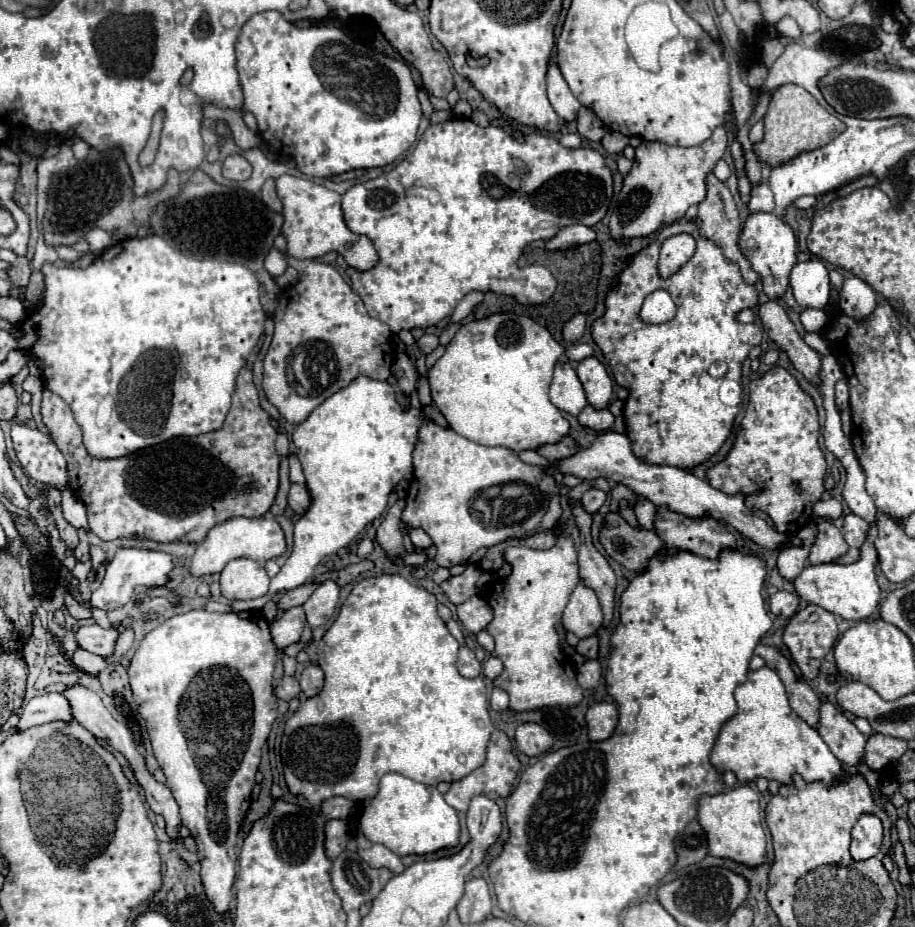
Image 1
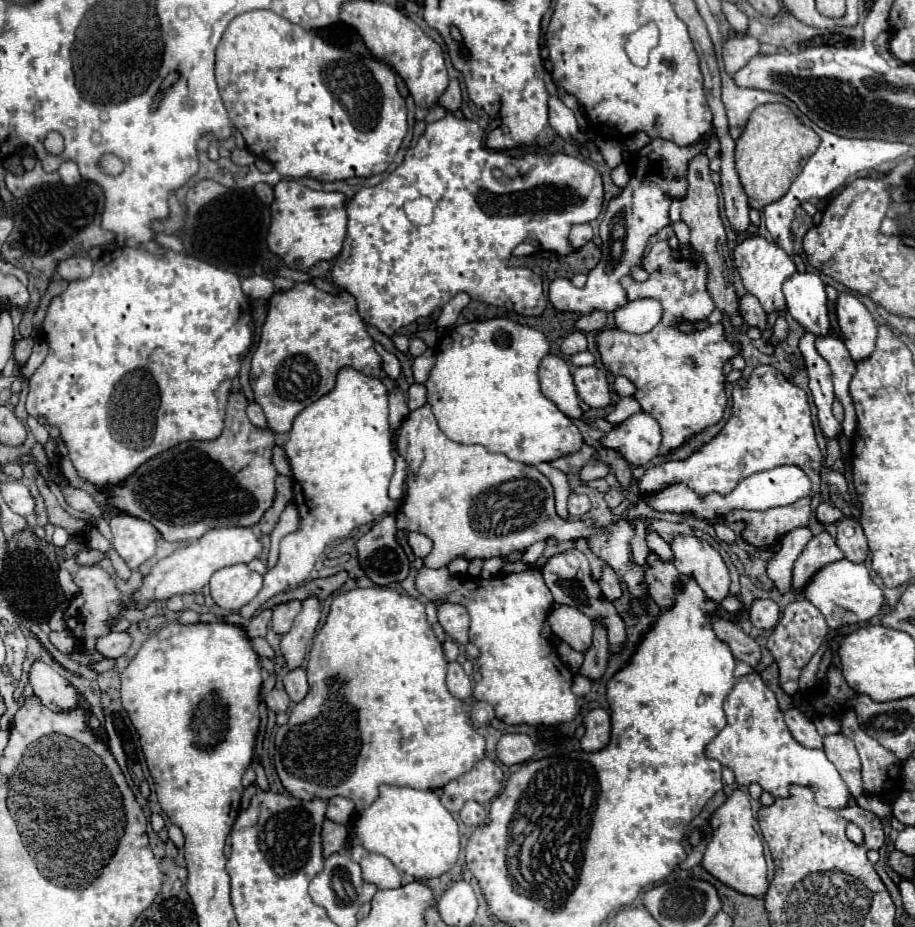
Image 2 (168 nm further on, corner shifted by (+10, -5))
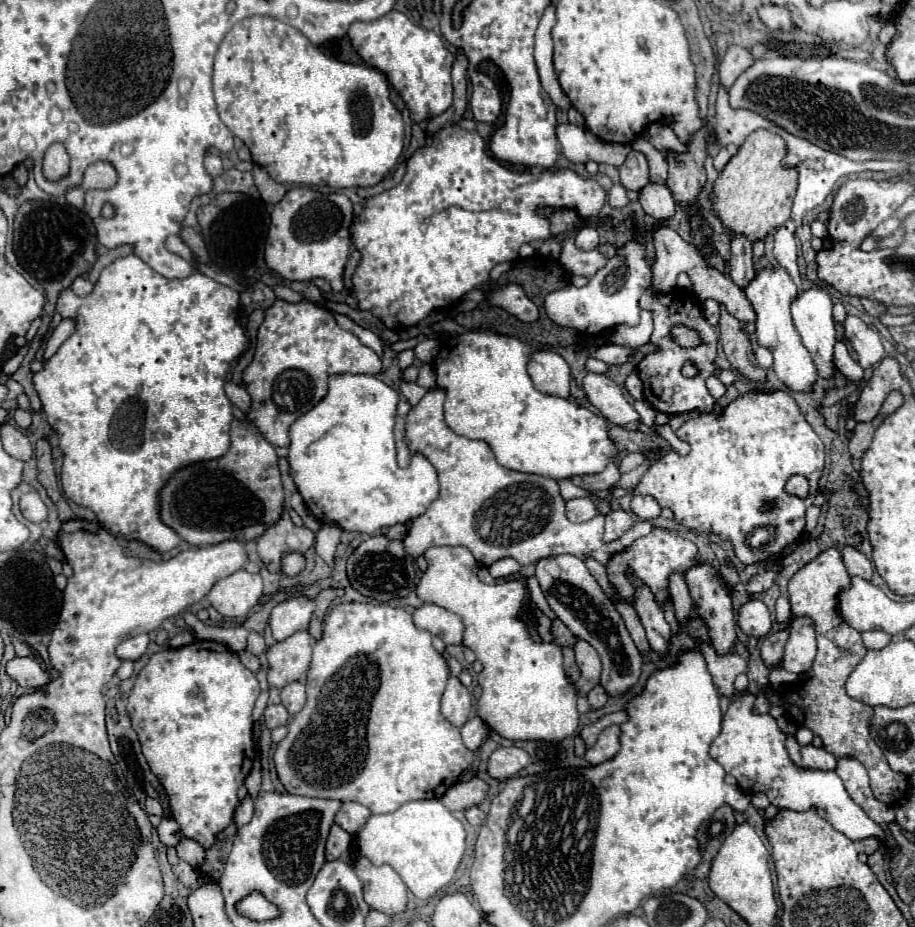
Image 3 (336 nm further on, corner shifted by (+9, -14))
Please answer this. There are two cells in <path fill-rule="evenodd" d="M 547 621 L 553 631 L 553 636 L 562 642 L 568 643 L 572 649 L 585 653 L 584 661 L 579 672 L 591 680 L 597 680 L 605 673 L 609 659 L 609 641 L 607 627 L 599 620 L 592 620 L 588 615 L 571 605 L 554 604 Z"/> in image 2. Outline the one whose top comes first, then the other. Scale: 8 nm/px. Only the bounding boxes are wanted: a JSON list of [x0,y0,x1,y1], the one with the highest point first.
[[547,604,593,653],[579,620,609,680]]

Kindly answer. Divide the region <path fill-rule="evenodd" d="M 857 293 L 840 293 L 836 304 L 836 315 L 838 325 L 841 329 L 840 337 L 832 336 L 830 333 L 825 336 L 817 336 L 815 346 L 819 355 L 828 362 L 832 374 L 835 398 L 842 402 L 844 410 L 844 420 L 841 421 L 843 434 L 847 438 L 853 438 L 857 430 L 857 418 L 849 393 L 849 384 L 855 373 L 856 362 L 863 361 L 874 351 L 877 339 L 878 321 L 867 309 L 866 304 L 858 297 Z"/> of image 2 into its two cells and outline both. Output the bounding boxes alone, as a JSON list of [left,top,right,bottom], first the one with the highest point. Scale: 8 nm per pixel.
[[836,293,878,362],[815,333,857,438]]

